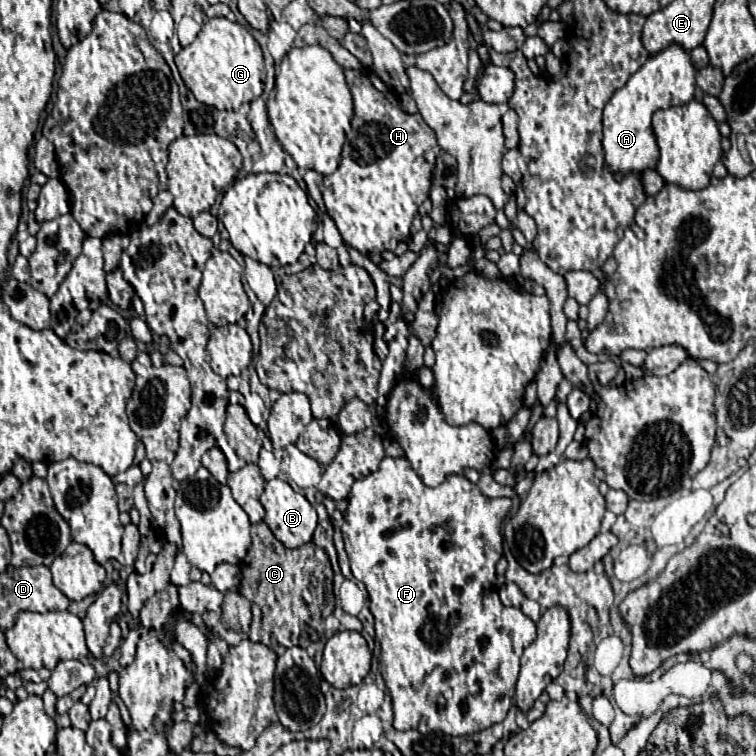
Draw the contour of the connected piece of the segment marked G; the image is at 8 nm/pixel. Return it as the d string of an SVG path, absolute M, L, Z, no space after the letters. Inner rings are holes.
M210 18L196 40L176 54L176 66L196 100L218 110L237 111L242 104L256 100L264 88L264 58L258 42L244 26L226 18Z

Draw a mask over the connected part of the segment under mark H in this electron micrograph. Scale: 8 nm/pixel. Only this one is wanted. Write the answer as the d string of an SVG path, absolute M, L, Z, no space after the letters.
M364 68L344 70L348 88L354 96L354 118L352 130L356 132L354 142L348 142L342 150L342 162L338 170L324 176L322 196L328 208L328 216L336 222L344 242L362 254L380 254L384 250L396 250L398 242L410 238L410 224L418 214L418 206L430 194L430 176L440 153L434 130L422 120L420 114L408 114L400 108L398 98L392 92L382 92L370 80L372 74Z

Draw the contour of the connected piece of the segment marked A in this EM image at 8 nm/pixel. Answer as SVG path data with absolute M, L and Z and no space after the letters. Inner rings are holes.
M670 44L656 56L650 56L646 64L630 76L630 80L612 94L610 102L604 106L604 162L616 180L626 174L640 174L644 170L654 170L658 164L658 146L654 142L654 132L650 126L652 114L660 108L682 106L690 102L696 94L696 70L690 62L690 54L678 46Z

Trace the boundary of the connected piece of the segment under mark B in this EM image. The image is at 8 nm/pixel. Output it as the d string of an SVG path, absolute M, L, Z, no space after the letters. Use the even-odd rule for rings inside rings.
M272 478L266 482L266 488L260 496L260 502L266 510L264 522L270 526L272 534L286 546L286 548L298 548L306 542L312 540L312 534L316 530L318 524L318 516L316 510L312 508L312 504L300 494L296 492L288 482L280 480L280 478Z

